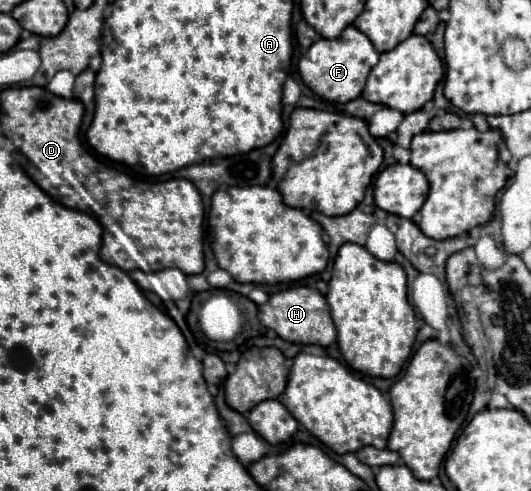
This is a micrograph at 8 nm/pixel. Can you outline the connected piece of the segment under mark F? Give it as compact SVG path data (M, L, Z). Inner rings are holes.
M354 25L346 27L344 33L338 39L318 39L308 53L300 59L298 63L298 71L302 81L320 97L328 99L328 101L336 101L336 103L346 103L352 101L356 97L360 97L364 85L366 85L366 77L370 73L370 69L378 63L380 53L374 49L372 41L358 31Z

